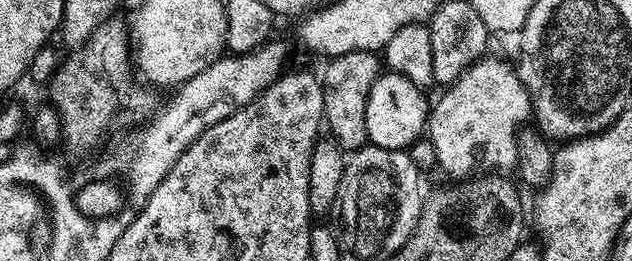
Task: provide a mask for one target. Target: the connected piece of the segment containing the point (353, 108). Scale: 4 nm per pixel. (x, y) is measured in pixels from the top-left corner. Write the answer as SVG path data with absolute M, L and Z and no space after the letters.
M354 50L330 59L321 73L323 87L323 116L326 129L331 129L330 137L338 142L344 151L354 152L368 145L365 128L365 108L369 92L380 77L381 58L378 53L369 50Z

